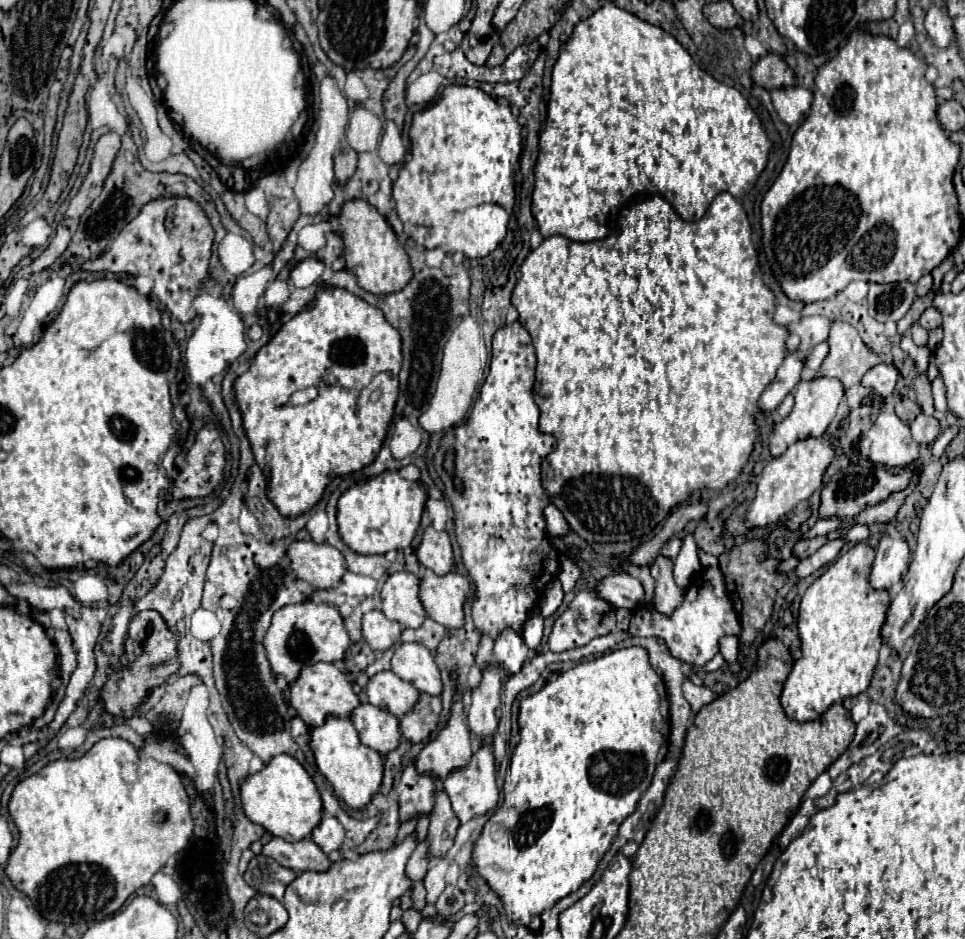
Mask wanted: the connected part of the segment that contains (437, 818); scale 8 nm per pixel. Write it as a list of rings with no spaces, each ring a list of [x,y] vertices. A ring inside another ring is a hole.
[[[442,791],[434,793],[434,811],[430,815],[430,829],[428,829],[428,849],[434,857],[444,857],[452,847],[454,835],[458,831],[458,817],[450,807],[448,795]]]

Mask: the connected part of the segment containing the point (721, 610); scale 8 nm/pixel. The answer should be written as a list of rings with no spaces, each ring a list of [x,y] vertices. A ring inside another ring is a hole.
[[[704,569],[694,581],[688,585],[684,593],[684,601],[676,613],[664,617],[664,613],[656,613],[650,605],[642,605],[632,611],[630,615],[630,635],[640,635],[640,637],[656,637],[662,639],[670,651],[672,657],[688,663],[702,667],[706,665],[716,653],[718,653],[718,639],[722,635],[740,635],[742,627],[738,623],[736,611],[732,607],[732,601],[726,593],[724,577],[720,569]]]

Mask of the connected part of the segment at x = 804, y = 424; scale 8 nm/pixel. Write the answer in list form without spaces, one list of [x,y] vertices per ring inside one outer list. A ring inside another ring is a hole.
[[[818,377],[818,379],[810,379],[810,381],[802,381],[796,385],[796,393],[794,393],[794,409],[790,411],[790,415],[780,421],[778,425],[774,425],[772,433],[768,435],[768,449],[772,457],[780,457],[792,443],[800,441],[800,439],[808,439],[808,437],[822,437],[824,431],[828,429],[830,421],[834,419],[838,405],[844,397],[844,387],[838,379],[828,379],[828,377]]]

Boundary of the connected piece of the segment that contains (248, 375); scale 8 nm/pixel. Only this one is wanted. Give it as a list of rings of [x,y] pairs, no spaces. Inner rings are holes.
[[[320,287],[316,291],[316,297],[312,301],[312,305],[304,307],[300,313],[296,313],[288,323],[284,323],[276,335],[256,353],[256,357],[252,359],[252,365],[246,373],[242,373],[236,381],[234,381],[234,401],[242,413],[242,425],[244,425],[244,433],[252,445],[252,453],[254,453],[254,459],[256,463],[260,465],[260,469],[268,469],[266,471],[266,477],[268,477],[268,499],[280,509],[280,513],[284,513],[284,517],[294,517],[294,515],[300,515],[300,513],[306,513],[310,511],[322,497],[324,493],[324,487],[330,483],[330,475],[340,475],[340,473],[350,473],[350,471],[360,471],[362,467],[370,465],[380,447],[382,447],[382,441],[386,437],[386,429],[388,429],[388,423],[392,419],[392,413],[394,413],[394,405],[396,405],[396,399],[398,399],[398,373],[400,373],[400,365],[402,365],[402,353],[400,353],[400,347],[402,347],[402,341],[400,341],[400,333],[388,325],[388,321],[384,319],[384,313],[372,305],[368,305],[364,299],[352,295],[350,291],[346,289],[340,289],[340,287]],[[320,381],[326,381],[330,387],[318,387]],[[306,387],[318,387],[318,397],[312,399],[310,403],[306,405],[298,405],[298,407],[284,407],[284,403],[288,401],[288,397],[294,393],[294,391],[300,391],[300,389],[306,389]]]

